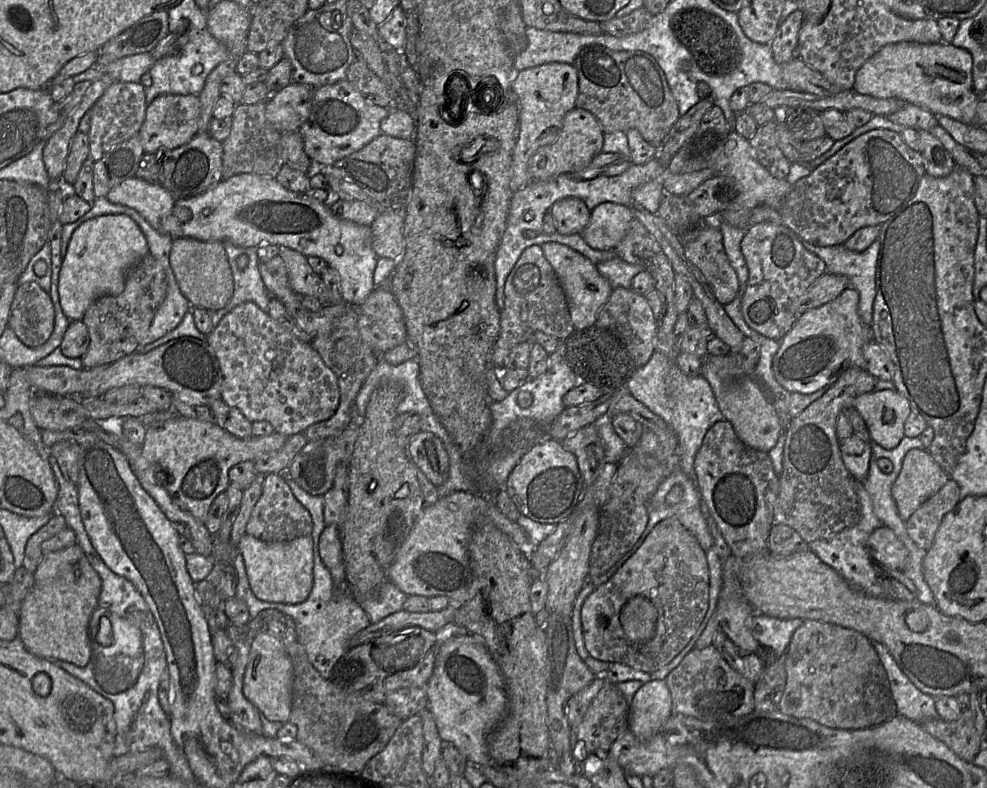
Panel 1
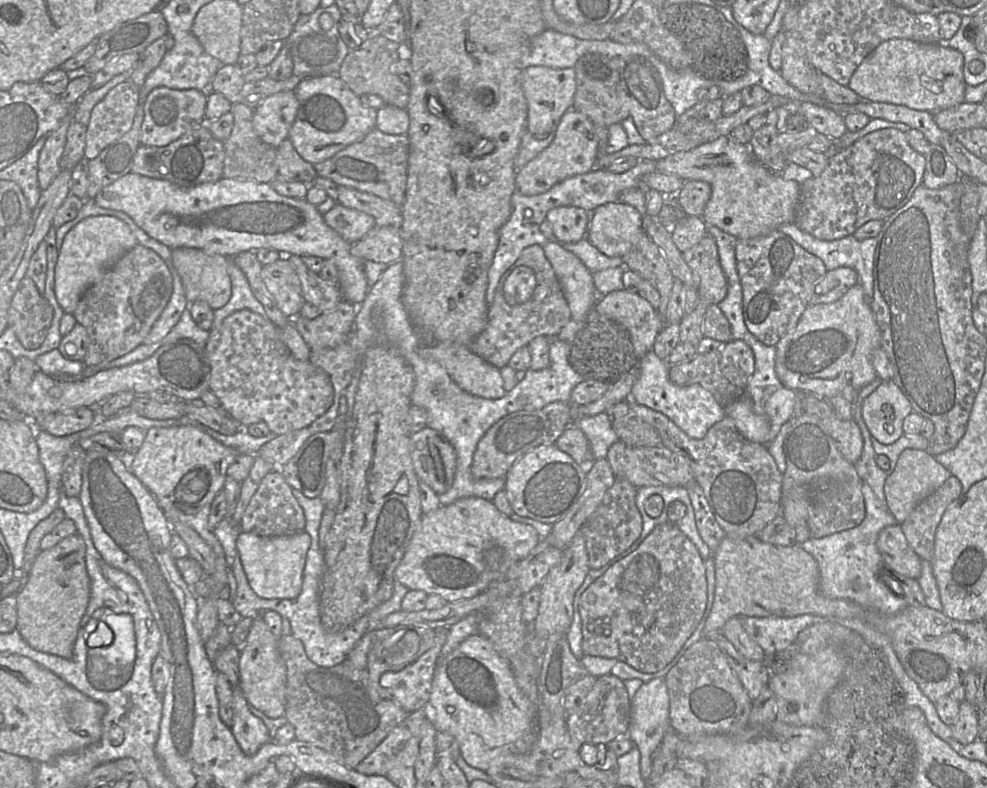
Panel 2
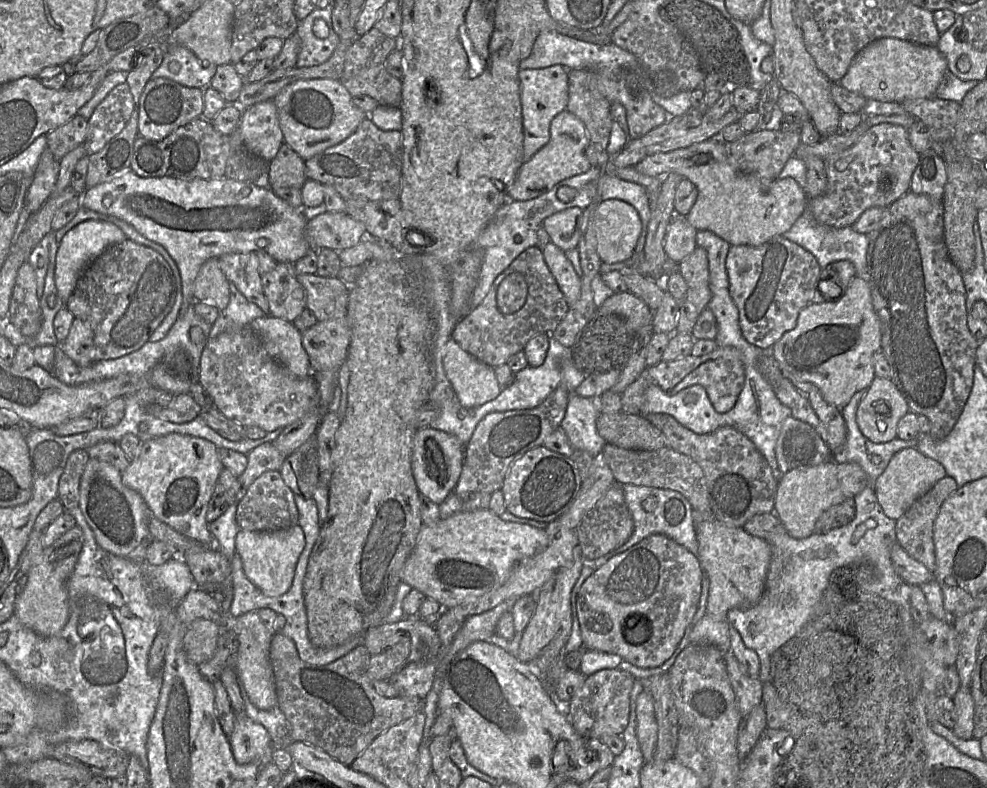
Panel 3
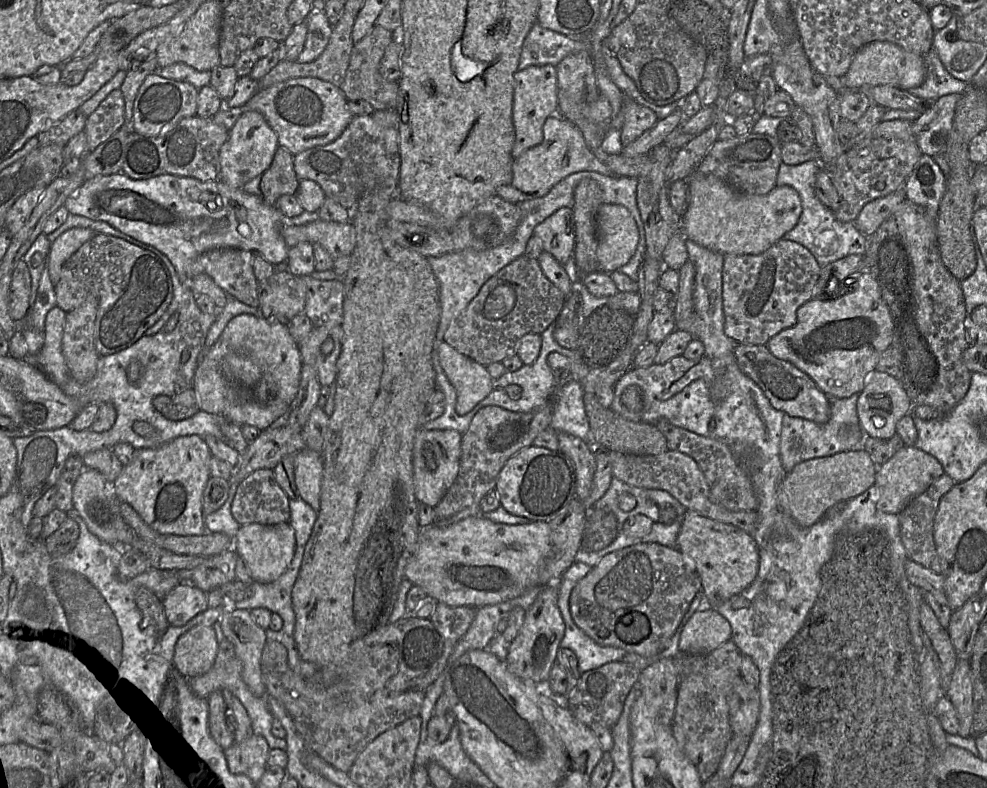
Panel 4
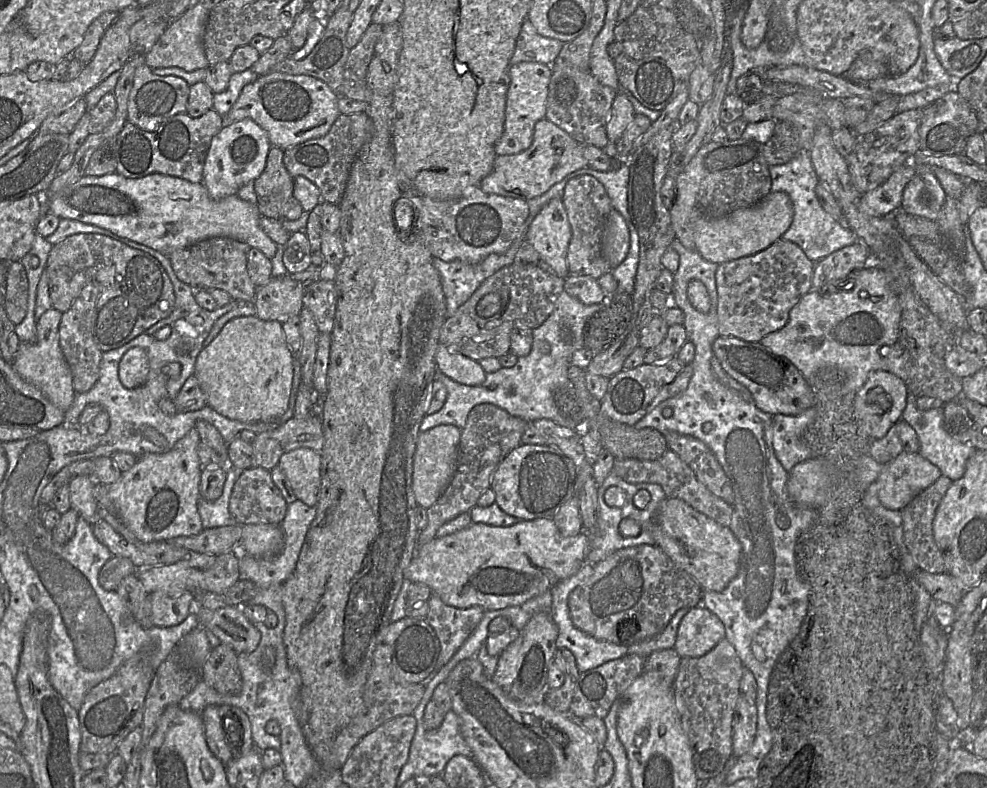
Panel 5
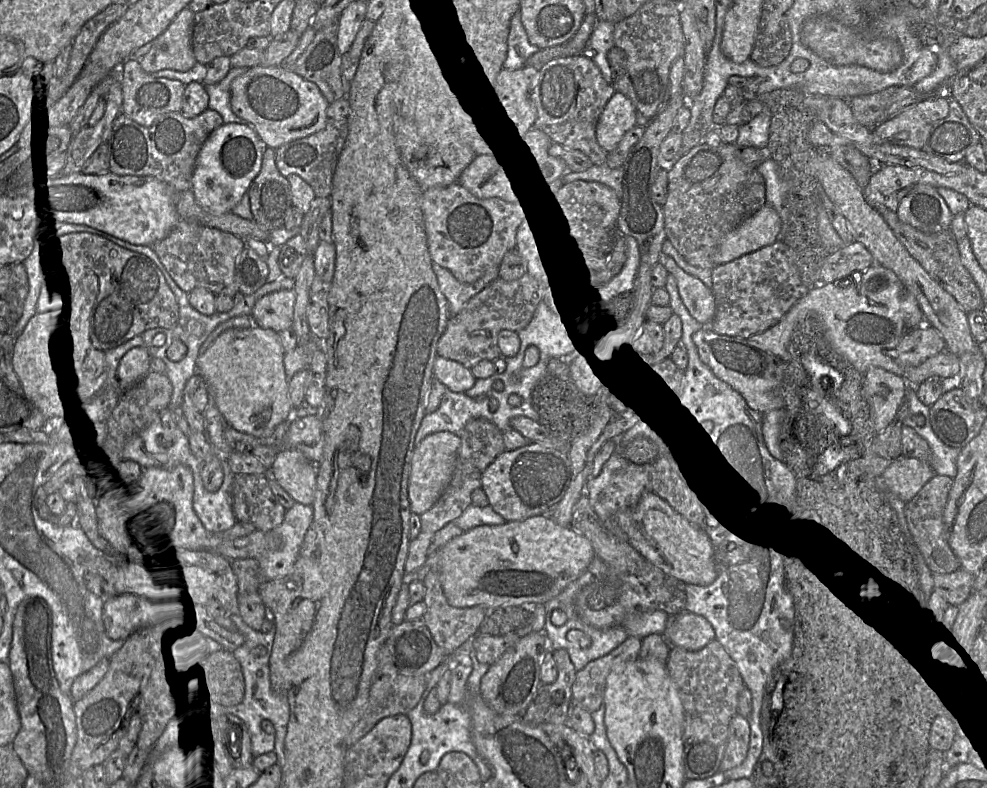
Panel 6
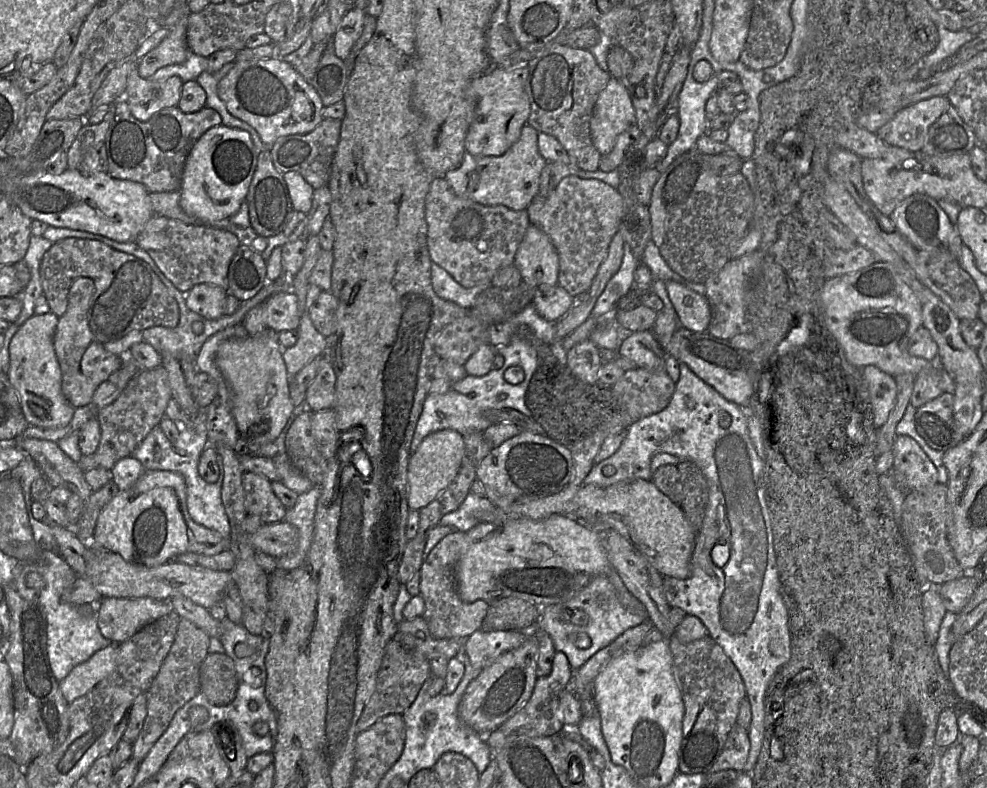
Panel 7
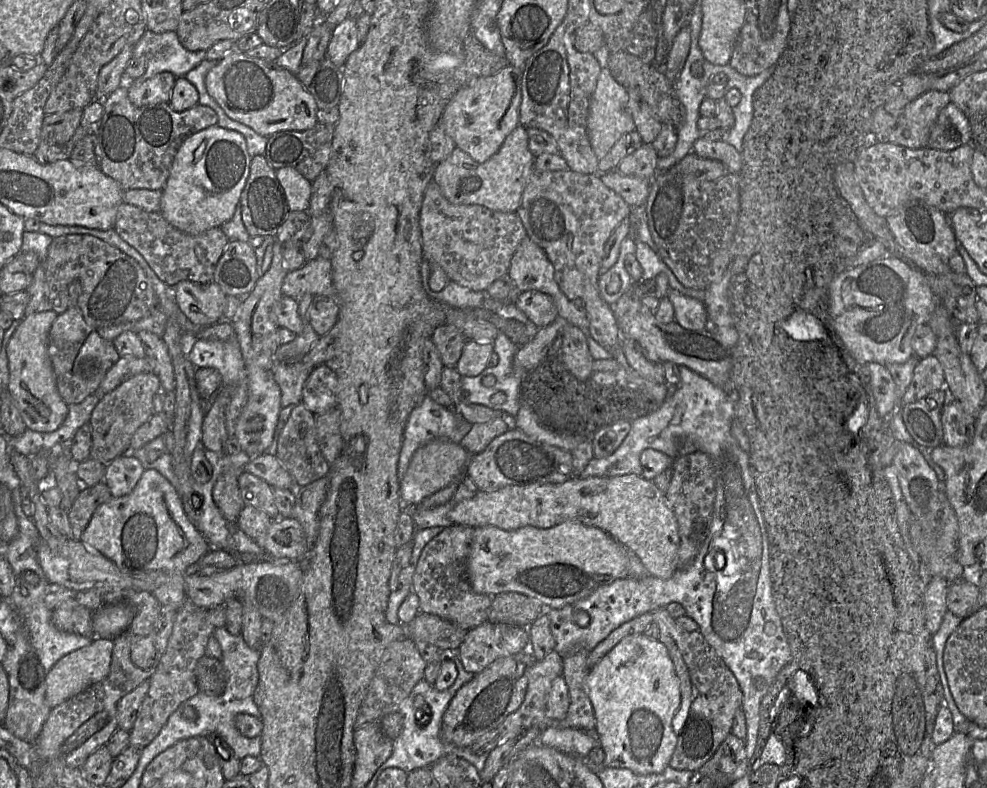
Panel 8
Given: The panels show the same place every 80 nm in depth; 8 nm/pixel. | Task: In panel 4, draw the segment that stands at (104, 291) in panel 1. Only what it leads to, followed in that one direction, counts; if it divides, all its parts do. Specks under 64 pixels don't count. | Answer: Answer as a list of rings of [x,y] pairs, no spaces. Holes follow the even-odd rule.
[[[73,228],[63,233],[51,244],[49,254],[49,274],[54,286],[61,277],[64,263],[87,241],[98,233],[88,228]]]

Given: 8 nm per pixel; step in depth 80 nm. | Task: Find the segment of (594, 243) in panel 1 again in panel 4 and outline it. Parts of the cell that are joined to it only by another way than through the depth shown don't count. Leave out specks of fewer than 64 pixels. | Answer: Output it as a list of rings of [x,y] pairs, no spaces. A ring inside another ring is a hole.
[[[603,203],[597,212],[597,259],[600,269],[611,273],[627,264],[635,253],[639,231],[630,211],[620,204]]]

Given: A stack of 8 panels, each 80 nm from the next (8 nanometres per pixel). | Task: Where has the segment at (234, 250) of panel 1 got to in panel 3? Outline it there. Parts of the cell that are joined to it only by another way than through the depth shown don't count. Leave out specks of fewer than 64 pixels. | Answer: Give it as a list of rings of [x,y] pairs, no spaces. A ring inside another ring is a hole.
[[[230,284],[229,302],[224,309],[219,311],[217,319],[211,326],[209,339],[226,331],[248,327],[252,320],[264,316],[259,306],[249,302],[233,284]]]

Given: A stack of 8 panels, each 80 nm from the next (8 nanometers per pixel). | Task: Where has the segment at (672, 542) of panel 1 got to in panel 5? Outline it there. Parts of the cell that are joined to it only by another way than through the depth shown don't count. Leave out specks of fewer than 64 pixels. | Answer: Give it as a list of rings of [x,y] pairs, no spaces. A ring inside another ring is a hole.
[[[640,544],[619,549],[594,564],[592,575],[570,593],[568,607],[570,618],[579,630],[597,640],[630,646],[660,634],[680,609],[697,606],[702,594],[698,582],[680,569],[660,547]]]

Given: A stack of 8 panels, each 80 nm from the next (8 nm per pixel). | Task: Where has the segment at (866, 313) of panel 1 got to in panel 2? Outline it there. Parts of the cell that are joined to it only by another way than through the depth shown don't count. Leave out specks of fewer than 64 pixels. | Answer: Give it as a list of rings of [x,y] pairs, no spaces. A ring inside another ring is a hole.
[[[794,223],[783,224],[777,230],[792,238],[798,245],[809,253],[820,258],[827,271],[839,267],[853,268],[858,274],[858,284],[863,288],[865,300],[871,306],[873,297],[873,261],[877,245],[876,237],[857,240],[853,235],[849,235],[837,240],[820,240],[802,231]]]

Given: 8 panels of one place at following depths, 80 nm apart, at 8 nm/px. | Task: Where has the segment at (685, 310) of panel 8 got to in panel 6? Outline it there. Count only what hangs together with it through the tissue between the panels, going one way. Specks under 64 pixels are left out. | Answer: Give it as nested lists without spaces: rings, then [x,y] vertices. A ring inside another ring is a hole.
[[[664,253],[660,256],[659,262],[675,276],[679,295],[690,315],[701,325],[710,325],[715,315],[712,291],[701,280],[682,271],[672,257]]]

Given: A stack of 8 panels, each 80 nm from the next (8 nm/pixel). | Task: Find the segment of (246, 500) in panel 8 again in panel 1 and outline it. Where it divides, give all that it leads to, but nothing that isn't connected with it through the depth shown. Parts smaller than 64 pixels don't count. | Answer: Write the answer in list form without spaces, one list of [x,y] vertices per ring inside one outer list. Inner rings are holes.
[[[284,474],[265,475],[262,492],[246,525],[246,534],[266,542],[291,541],[311,535],[313,521],[308,510],[295,498]]]

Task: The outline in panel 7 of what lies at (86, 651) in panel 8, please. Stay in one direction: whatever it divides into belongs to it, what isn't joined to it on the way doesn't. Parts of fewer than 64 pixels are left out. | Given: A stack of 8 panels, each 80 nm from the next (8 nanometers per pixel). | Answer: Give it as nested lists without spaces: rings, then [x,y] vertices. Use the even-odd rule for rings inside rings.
[[[110,644],[98,650],[87,661],[75,666],[59,682],[63,697],[68,703],[88,693],[113,671],[116,659],[116,645]]]

